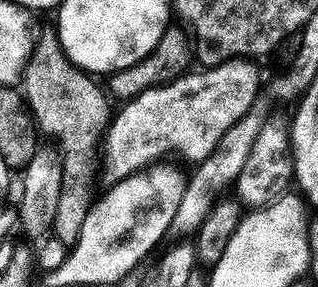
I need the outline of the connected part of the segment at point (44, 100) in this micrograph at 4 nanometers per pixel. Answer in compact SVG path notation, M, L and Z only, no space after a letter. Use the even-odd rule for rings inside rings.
M50 25L37 32L32 57L22 74L20 90L37 130L43 136L58 139L56 151L62 160L62 192L60 205L56 205L53 238L68 245L76 243L92 204L90 185L94 181L94 167L96 171L100 144L112 118L107 92L103 88L102 92L90 79L93 78L71 63L62 51L57 26Z

